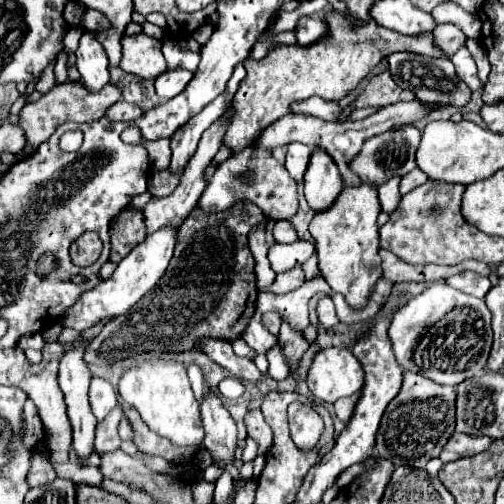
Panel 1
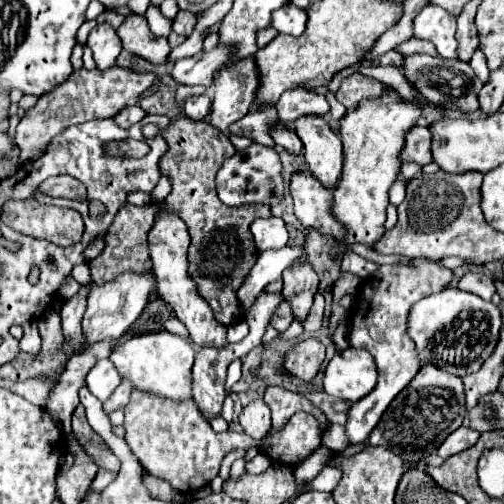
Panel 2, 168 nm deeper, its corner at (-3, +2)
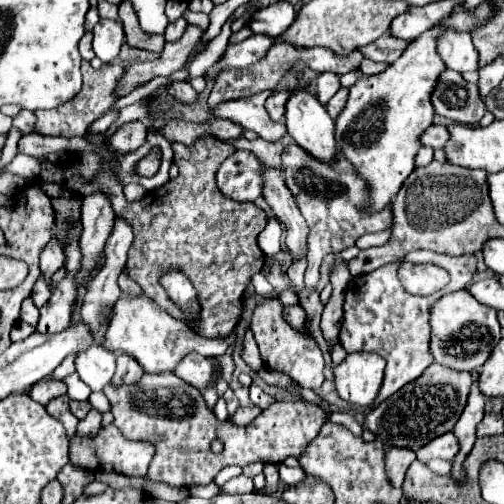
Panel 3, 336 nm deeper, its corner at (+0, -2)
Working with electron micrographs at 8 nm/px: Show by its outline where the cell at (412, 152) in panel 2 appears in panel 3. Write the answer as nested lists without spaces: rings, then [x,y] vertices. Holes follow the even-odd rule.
[[[430,125],[422,135],[422,145],[432,149],[442,149],[448,141],[448,129],[444,125]]]

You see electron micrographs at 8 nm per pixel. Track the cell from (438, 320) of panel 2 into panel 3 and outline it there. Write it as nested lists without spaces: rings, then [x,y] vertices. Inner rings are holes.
[[[466,289],[444,295],[430,311],[432,343],[430,351],[436,363],[458,369],[474,371],[486,363],[494,345],[500,341],[500,323],[496,311],[476,301]]]

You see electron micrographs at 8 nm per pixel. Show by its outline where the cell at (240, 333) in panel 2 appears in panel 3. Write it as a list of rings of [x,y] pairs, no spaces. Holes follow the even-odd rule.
[[[122,293],[120,299],[114,303],[114,313],[110,327],[106,331],[106,349],[110,351],[124,351],[132,355],[146,373],[164,373],[174,371],[174,367],[180,363],[180,359],[190,353],[224,353],[234,343],[234,333],[226,339],[204,339],[196,333],[192,333],[182,321],[176,321],[170,317],[164,309],[160,309],[146,293],[140,295],[128,295]]]

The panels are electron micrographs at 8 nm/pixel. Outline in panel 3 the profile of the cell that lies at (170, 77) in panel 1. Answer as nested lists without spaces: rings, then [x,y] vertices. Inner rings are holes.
[[[250,35],[246,41],[230,45],[224,53],[224,57],[208,69],[206,77],[208,79],[216,79],[216,75],[226,69],[226,67],[246,67],[252,63],[258,63],[262,57],[266,57],[266,53],[270,51],[270,47],[276,45],[276,37],[270,35]]]

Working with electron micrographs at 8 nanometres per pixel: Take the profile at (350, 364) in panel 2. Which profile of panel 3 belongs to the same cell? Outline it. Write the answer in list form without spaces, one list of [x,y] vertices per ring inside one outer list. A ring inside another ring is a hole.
[[[350,353],[344,363],[334,367],[338,395],[362,407],[372,407],[382,387],[386,359],[378,353]]]

